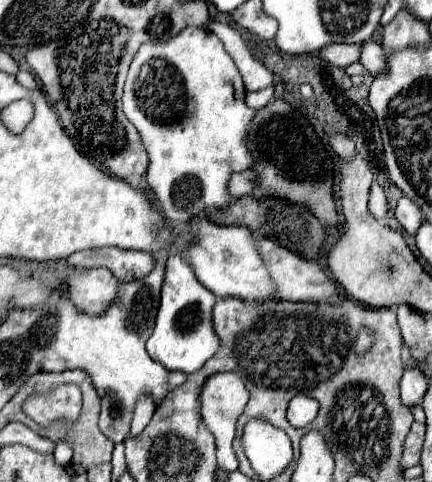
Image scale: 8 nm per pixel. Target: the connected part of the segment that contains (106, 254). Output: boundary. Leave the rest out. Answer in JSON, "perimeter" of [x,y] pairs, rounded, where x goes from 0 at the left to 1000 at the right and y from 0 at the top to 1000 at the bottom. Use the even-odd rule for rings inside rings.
{"perimeter":[[[271,512],[243,517],[201,517],[178,521],[150,537],[155,554],[169,558],[215,558],[215,554],[248,554],[266,575],[280,583],[303,583],[336,575],[345,558],[354,558],[354,533],[336,521],[285,521]]]}

